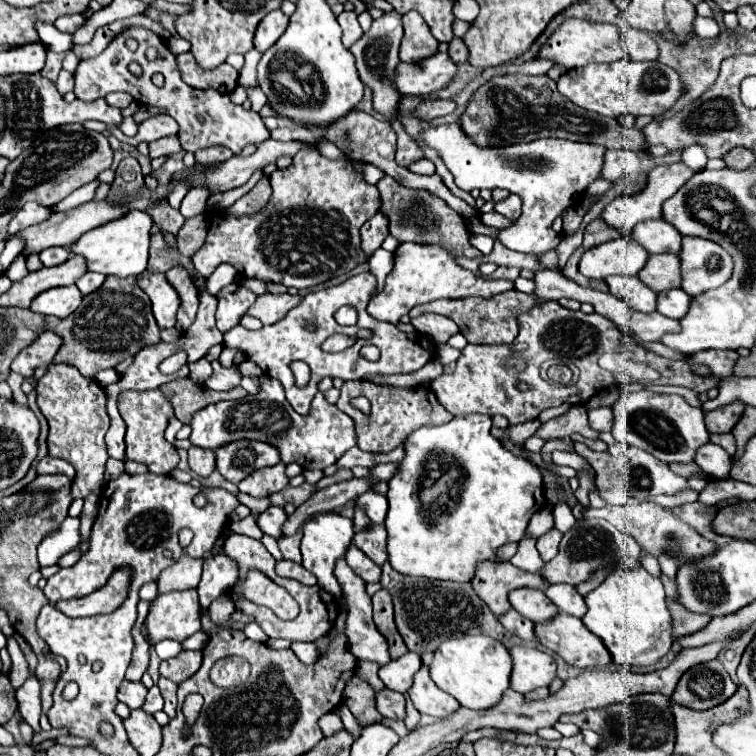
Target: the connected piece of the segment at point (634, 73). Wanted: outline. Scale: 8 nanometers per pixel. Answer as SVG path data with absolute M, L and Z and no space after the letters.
M616 61L608 65L586 65L566 71L558 81L558 91L586 111L618 119L620 115L652 115L658 117L668 111L682 95L678 73L660 61Z

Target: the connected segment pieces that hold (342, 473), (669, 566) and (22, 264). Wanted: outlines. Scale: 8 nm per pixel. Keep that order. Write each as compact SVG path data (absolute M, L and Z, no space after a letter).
M338 469L334 475L320 479L320 481L316 483L316 487L318 487L318 489L324 489L324 487L328 487L328 485L334 485L334 483L338 483L338 481L348 481L348 479L352 479L352 471L350 471L350 469Z
M660 555L658 557L661 572L668 578L675 580L678 571L677 559L667 555Z
M20 255L20 259L14 259L12 267L8 267L6 277L8 277L10 281L20 281L20 279L26 277L26 275L28 275L28 269L26 269L26 257Z

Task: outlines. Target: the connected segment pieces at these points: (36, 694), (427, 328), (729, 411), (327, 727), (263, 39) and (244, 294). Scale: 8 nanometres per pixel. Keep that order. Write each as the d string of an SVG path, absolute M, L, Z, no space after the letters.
M28 677L28 681L16 691L16 699L18 699L18 709L24 717L24 721L36 729L40 730L38 725L38 719L40 719L42 713L41 705L41 685L38 683L36 677Z
M420 315L416 319L410 321L412 327L422 333L424 337L428 337L432 343L440 345L440 343L446 343L452 335L458 333L458 327L456 323L452 323L452 319L444 317L444 315Z
M734 401L730 405L724 405L720 409L706 413L706 427L710 433L730 433L740 415L744 413L744 405L740 401Z
M326 713L326 717L320 717L318 725L320 725L324 737L330 737L330 735L334 735L336 731L340 731L342 721L340 721L340 717L336 717L336 713Z
M280 9L270 11L258 23L258 29L256 29L256 35L254 35L254 47L260 53L266 53L280 39L280 35L286 31L286 27L288 27L288 17Z
M242 283L226 285L218 295L218 311L216 311L216 325L222 333L230 331L240 323L244 313L254 305L256 295L246 289Z

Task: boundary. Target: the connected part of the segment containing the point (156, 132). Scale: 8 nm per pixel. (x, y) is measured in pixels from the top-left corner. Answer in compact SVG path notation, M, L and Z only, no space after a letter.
M156 115L156 117L150 117L146 119L144 123L140 123L140 129L136 133L136 137L126 137L120 129L116 127L110 127L110 133L122 141L122 143L130 143L130 145L138 145L142 141L150 143L150 141L156 141L156 139L162 139L162 137L170 137L170 135L178 135L178 123L170 117L170 115Z

